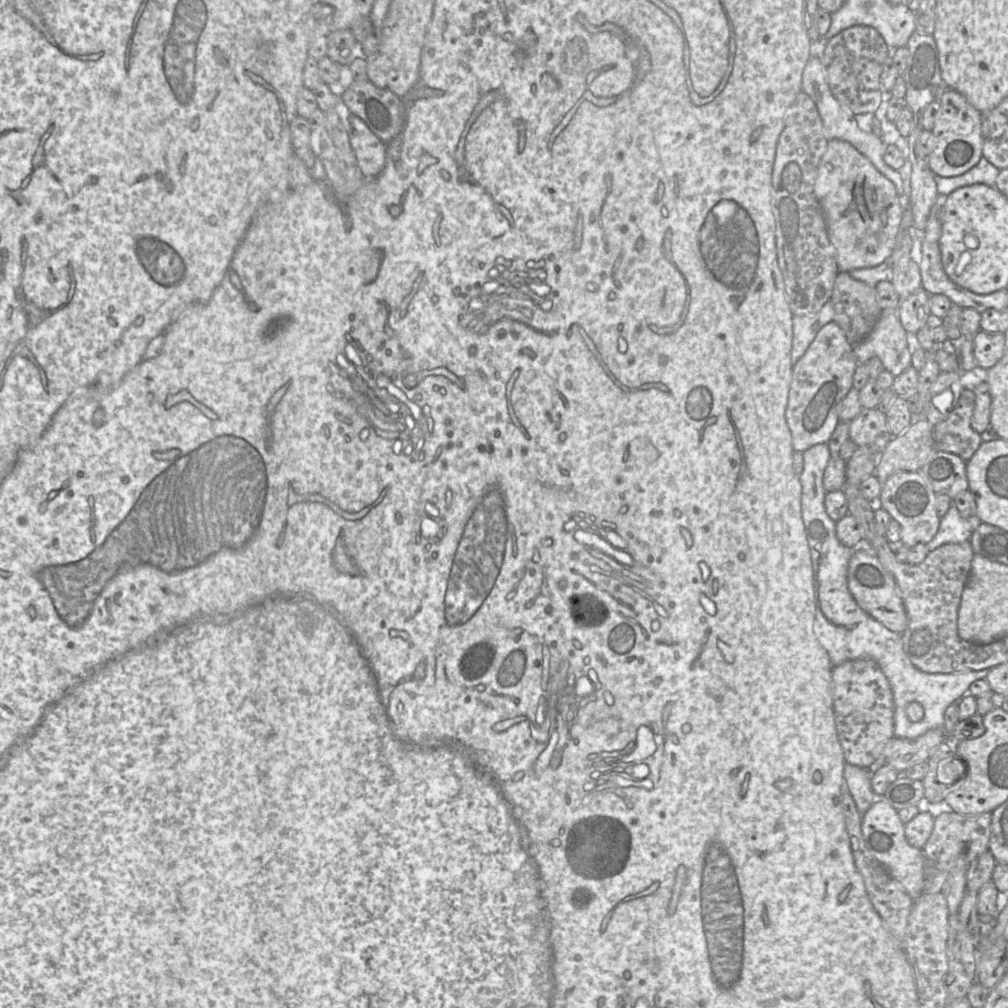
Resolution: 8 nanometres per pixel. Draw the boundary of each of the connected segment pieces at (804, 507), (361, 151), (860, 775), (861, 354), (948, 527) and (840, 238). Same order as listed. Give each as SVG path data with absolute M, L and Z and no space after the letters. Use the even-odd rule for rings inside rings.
M827 443L816 444L803 451L803 471L799 475L801 485L801 515L808 541L813 570L815 603L814 634L826 650L832 669L845 661L874 660L891 686L894 697L894 736L916 739L931 729L943 729L945 711L969 691L970 685L984 679L990 669L956 673L926 673L917 669L903 649L901 634L893 632L863 611L848 589L848 565L853 550L843 545L836 535L836 522L825 509L826 491L823 475L830 459ZM918 702L924 709L924 717L918 722L909 720L906 709L909 703Z
M349 114L350 144L364 179L377 177L386 163L386 144L357 116Z
M848 763L844 766L844 789L851 794L861 816L874 802L886 800L884 795L874 793L869 770Z
M882 310L871 333L852 347L859 364L877 357L894 377L912 366L910 335L903 328L897 310Z
M952 504L947 513L941 517L936 535L926 544L927 550L930 552L943 544L969 541L972 533L969 523L961 517L956 506Z
M828 140L814 191L836 252L839 272L875 267L890 257L903 216L903 200L894 184L867 157L846 141Z

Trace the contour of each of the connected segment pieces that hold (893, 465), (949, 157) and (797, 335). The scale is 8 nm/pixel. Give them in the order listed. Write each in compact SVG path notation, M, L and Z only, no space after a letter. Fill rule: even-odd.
M914 420L900 435L894 436L879 455L875 477L883 485L895 472L916 472L937 450L933 437L934 426L927 420Z
M947 88L940 99L940 109L934 127L933 149L927 157L932 173L941 177L959 176L973 168L982 158L981 112L959 92Z
M830 300L816 313L793 315L791 346L792 367L804 355L821 328L833 321L833 316L833 305Z

